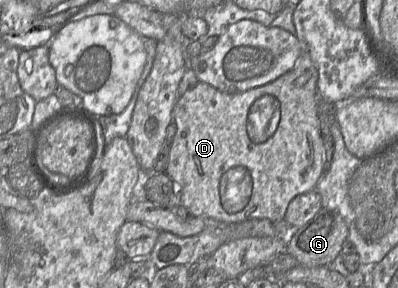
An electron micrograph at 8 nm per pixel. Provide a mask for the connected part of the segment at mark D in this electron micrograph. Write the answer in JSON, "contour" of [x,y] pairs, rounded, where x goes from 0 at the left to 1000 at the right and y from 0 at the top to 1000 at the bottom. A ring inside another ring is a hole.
{"contour":[[[764,170],[731,243],[661,299],[601,323],[568,323],[503,281],[487,306],[447,337],[432,392],[432,424],[442,431],[445,451],[427,510],[425,563],[415,601],[450,653],[452,708],[472,729],[480,750],[510,753],[528,771],[563,778],[588,778],[628,760],[714,767],[726,705],[744,681],[794,653],[817,601],[817,507],[796,392],[796,285],[799,243],[774,177]]]}

